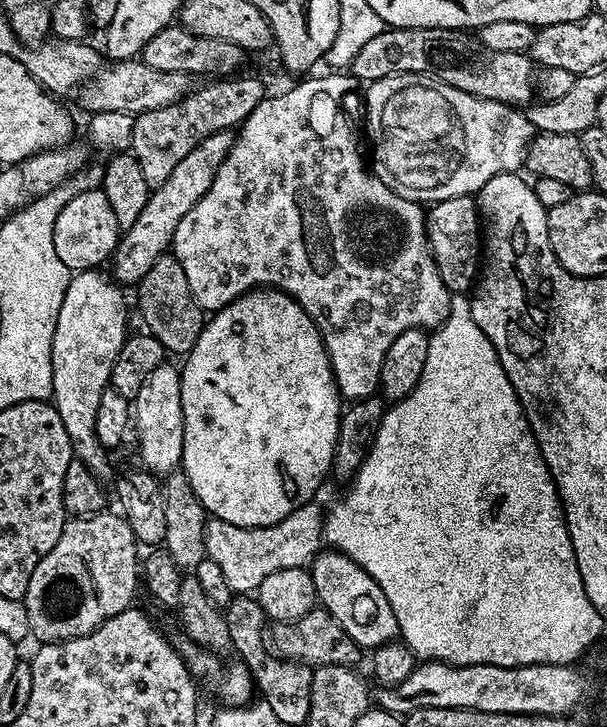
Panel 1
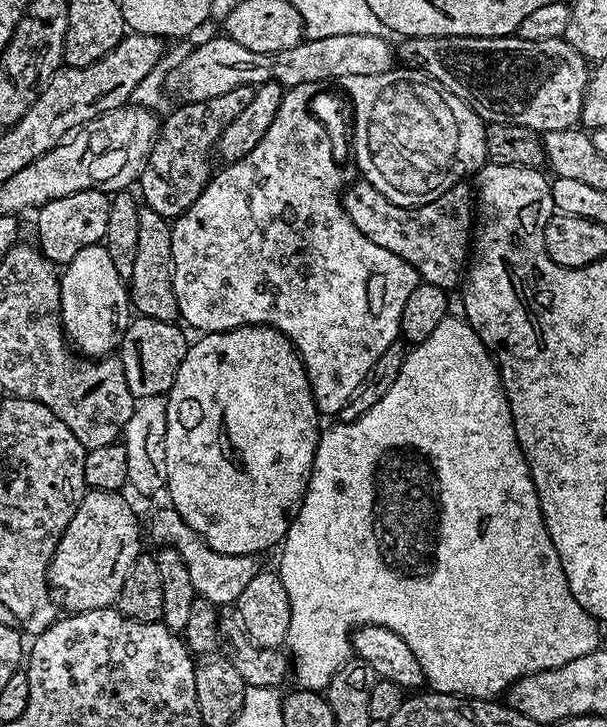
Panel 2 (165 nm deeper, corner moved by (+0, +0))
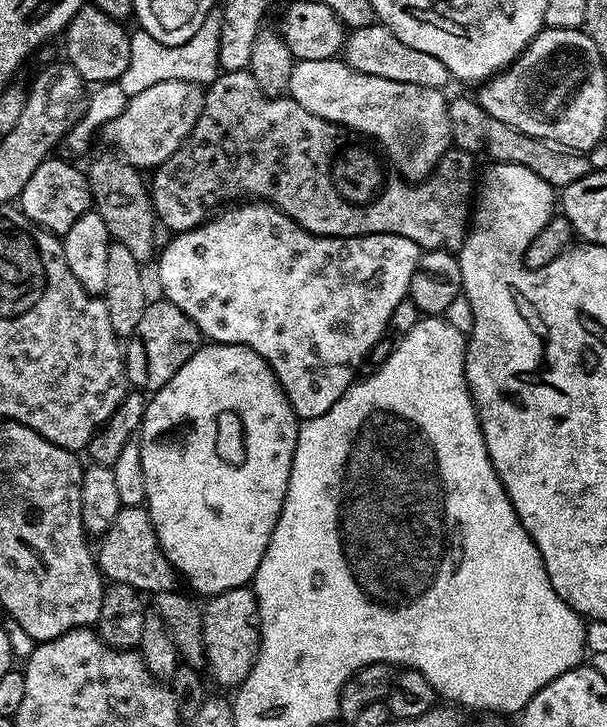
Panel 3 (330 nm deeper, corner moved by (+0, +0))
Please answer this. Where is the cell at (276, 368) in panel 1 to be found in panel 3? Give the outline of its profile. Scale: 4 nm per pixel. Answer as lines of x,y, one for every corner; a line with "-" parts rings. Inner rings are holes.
205,343
184,363
182,370
178,370
178,374
174,374
174,378
170,378
170,382
166,382
166,386
151,393
138,433
138,443
142,454
142,478
146,482
144,504
152,519
152,529
156,531
156,537
160,548
164,551
164,557
171,562
173,568
182,577
183,583
185,580
194,591
201,592
204,598
217,596
226,590
243,588
251,585
252,581
256,579
256,571
266,554
266,546
274,534
274,526
282,514
300,425
301,421
290,406
284,388
278,382
274,370
266,362
266,358
262,358
262,354
241,344

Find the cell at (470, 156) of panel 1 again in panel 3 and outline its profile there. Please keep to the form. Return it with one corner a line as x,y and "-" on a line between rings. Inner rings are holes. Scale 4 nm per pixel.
333,58
296,60
290,70
287,95
291,96
294,102
298,102
302,110
310,110
310,114
318,114
318,118
331,120
332,123
340,124
343,128
375,142
383,149
386,156
388,151
387,159
394,165
395,171
412,182
419,182
432,173
436,169
437,162
453,147
448,117
449,101
444,98
445,93
438,88
418,86
410,82
394,82
390,78
362,74
344,63
343,59

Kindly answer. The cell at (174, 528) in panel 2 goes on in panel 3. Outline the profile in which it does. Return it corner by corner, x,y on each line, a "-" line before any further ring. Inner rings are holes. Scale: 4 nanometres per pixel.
121,507
114,522
104,531
104,535
99,537
98,544
100,549
97,547
94,552
96,563
111,583
125,584
141,594
170,592
177,587
178,573
164,557
156,531
152,529
152,519
147,507

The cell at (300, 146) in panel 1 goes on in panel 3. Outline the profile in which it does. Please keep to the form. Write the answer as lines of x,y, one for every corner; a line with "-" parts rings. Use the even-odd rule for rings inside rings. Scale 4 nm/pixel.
240,202
235,206
225,207
197,228
177,232
171,239
165,246
164,253
163,248
159,253
163,299
178,306
178,310
182,310
182,314
186,314
186,318
190,318
190,322
198,326
201,337
218,344
241,344
262,354
262,358
266,358
266,362
274,370
290,406
301,421
318,418
318,414
326,414
326,410
330,410
330,406
334,406
334,402
338,402
338,398
342,398
342,394
346,394
346,390
357,379
356,371
359,370
360,363
367,358
368,351
389,331
391,314
407,297
410,277
414,275
414,266
418,266
422,251
418,245
410,242
410,238
381,232
373,236
316,236
291,220
282,209
267,202

